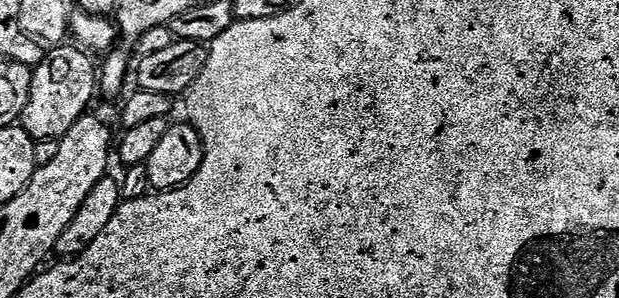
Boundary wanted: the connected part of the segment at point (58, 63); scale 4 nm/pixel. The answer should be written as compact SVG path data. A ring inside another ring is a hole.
M60 45L55 48L56 51L49 54L37 65L32 73L32 88L30 89L30 101L26 105L22 116L22 126L31 133L32 138L37 141L43 139L53 139L59 141L63 139L64 134L83 117L89 110L88 107L92 103L92 98L98 95L98 67L92 64L93 56L87 50L81 49L79 46L66 47Z

